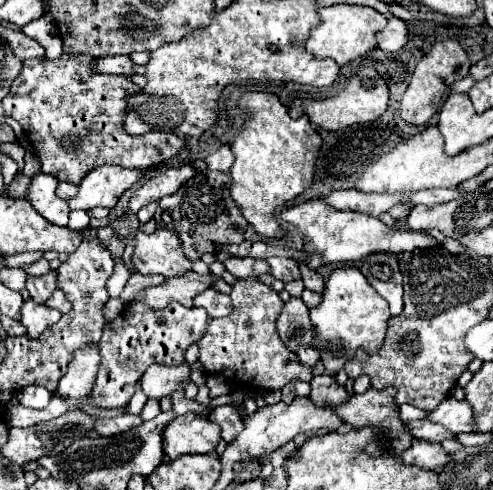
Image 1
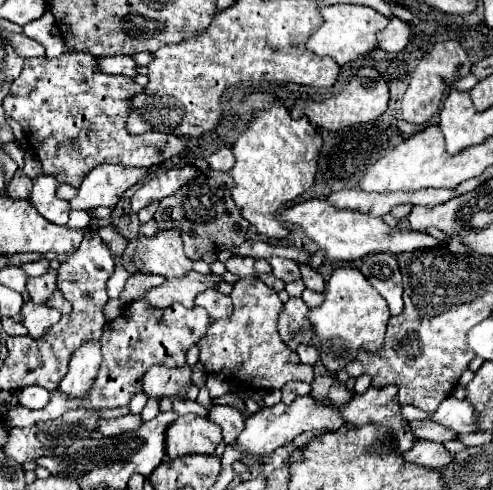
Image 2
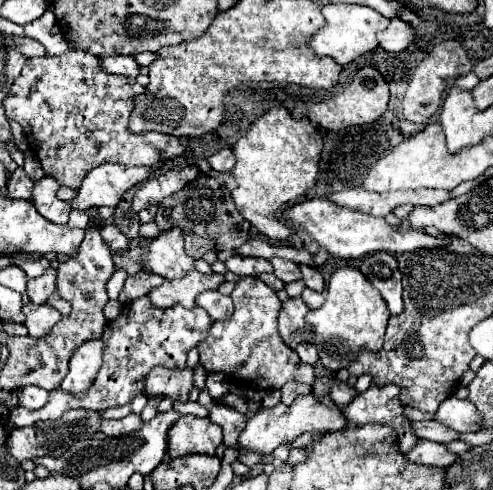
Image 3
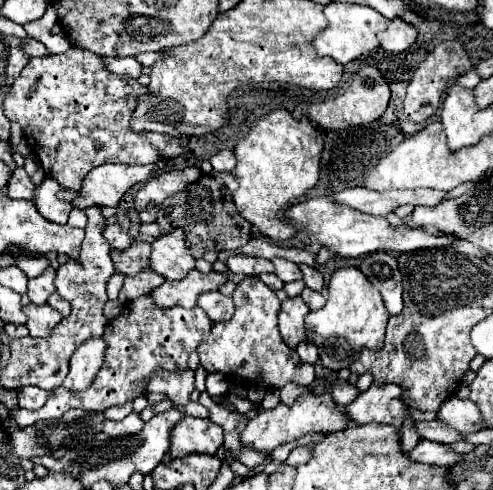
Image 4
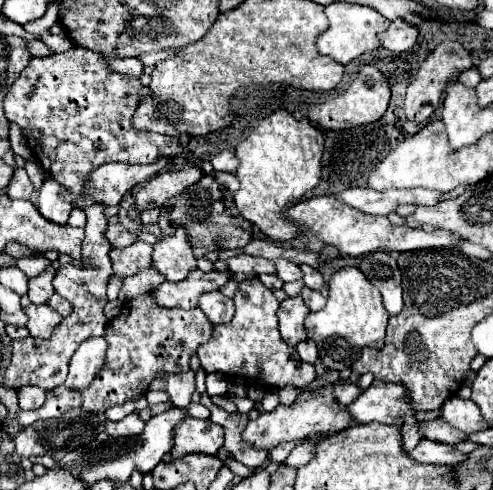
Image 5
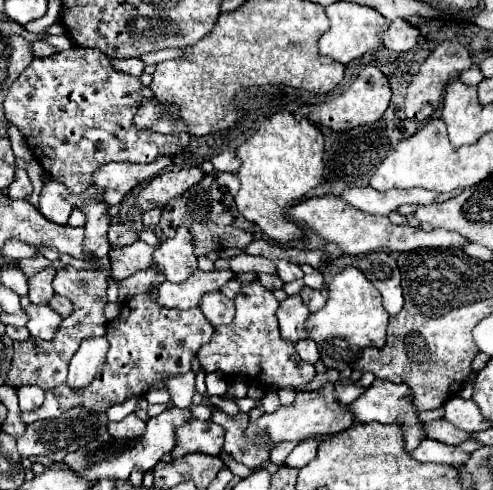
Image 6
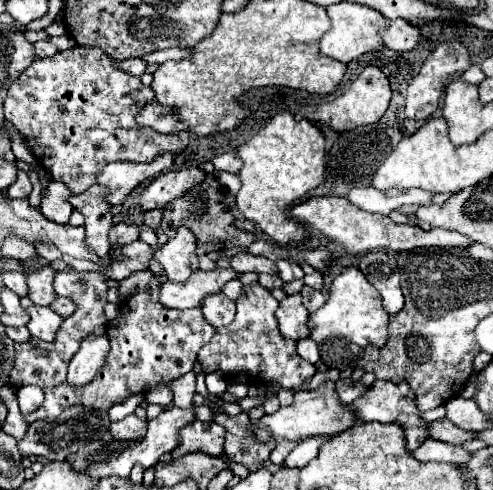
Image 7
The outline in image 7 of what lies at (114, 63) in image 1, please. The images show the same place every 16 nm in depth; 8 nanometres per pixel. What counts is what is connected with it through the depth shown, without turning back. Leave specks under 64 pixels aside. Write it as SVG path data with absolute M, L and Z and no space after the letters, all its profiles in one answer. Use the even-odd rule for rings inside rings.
M128 58L128 60L114 60L114 64L124 72L128 74L134 74L134 76L142 76L144 74L144 68L146 68L146 62L140 60L140 58Z

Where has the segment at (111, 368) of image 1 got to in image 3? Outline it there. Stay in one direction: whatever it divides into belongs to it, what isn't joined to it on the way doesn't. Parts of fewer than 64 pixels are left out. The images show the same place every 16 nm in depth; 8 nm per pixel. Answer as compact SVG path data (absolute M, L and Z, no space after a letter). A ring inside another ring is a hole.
M146 298L132 300L124 304L120 316L106 324L102 342L104 342L104 362L98 370L98 376L82 398L74 398L66 392L54 390L50 394L48 406L40 410L26 410L22 406L16 406L10 410L8 420L14 426L32 426L38 420L56 420L70 408L88 408L88 410L104 410L114 406L128 404L136 394L144 390L144 376L152 366L166 366L166 368L184 368L186 366L186 354L190 348L194 348L200 340L208 336L210 328L210 316L204 312L204 308L194 306L192 310L174 304L170 308L154 308Z

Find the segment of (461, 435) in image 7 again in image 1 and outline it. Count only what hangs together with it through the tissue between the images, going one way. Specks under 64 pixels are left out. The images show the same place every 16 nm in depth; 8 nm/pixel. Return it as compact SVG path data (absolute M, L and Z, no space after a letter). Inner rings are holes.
M412 420L412 422L408 422L408 430L410 430L410 434L414 438L426 440L426 442L442 442L442 440L454 436L452 432L444 430L438 424L432 424L428 420Z

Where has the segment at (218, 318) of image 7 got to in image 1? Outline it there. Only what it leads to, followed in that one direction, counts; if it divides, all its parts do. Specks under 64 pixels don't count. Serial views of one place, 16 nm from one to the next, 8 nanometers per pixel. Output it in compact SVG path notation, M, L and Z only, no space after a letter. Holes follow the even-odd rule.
M204 290L194 298L194 306L202 306L210 318L220 318L220 316L228 316L232 310L232 302L228 294L222 294L218 290Z

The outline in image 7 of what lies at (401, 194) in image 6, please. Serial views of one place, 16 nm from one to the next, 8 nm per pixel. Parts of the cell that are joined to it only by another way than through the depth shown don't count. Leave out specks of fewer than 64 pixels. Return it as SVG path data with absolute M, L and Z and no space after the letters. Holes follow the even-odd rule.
M352 188L350 192L344 194L344 198L358 206L360 210L372 212L372 214L384 214L388 216L392 210L404 206L404 204L432 204L432 198L436 196L436 192L428 192L428 190L420 190L420 188L410 188L410 190L376 190L376 188Z

